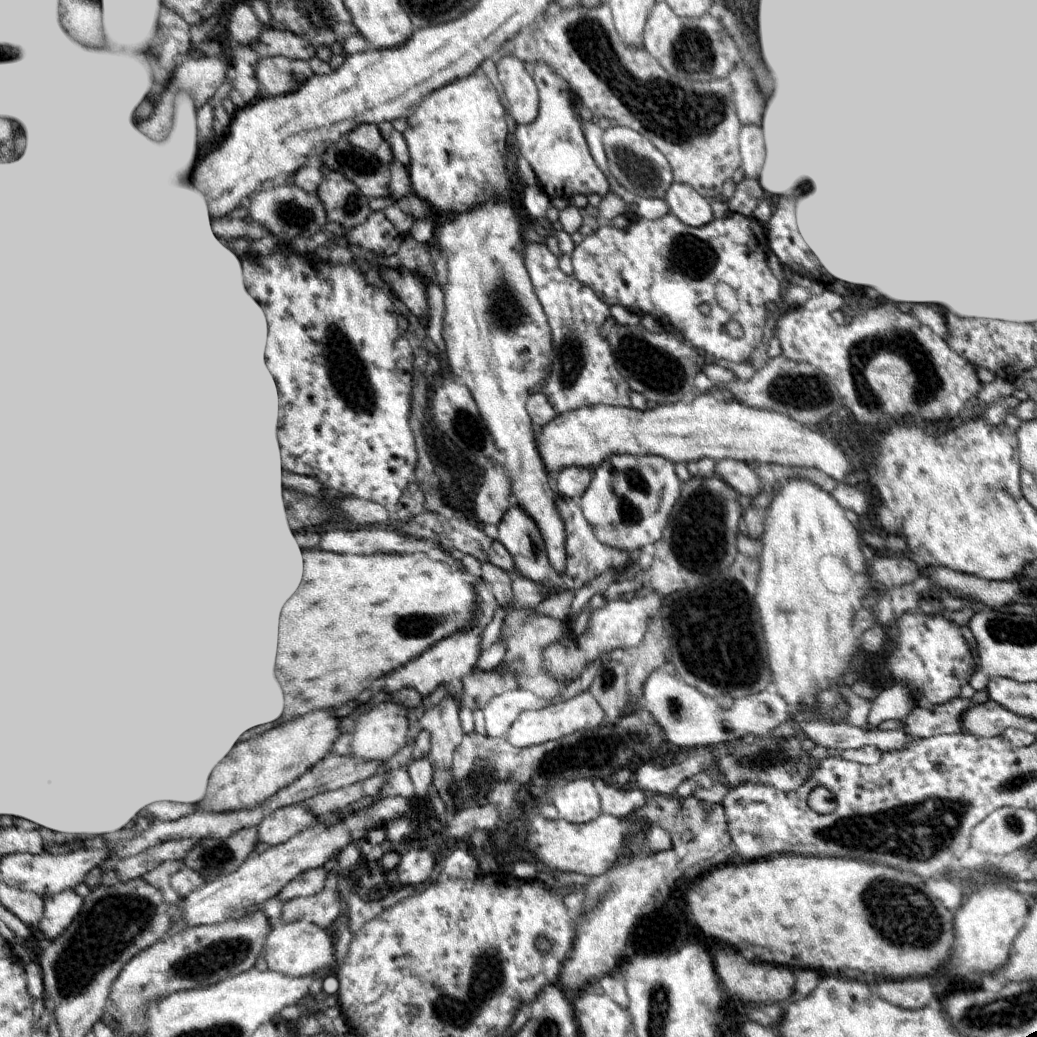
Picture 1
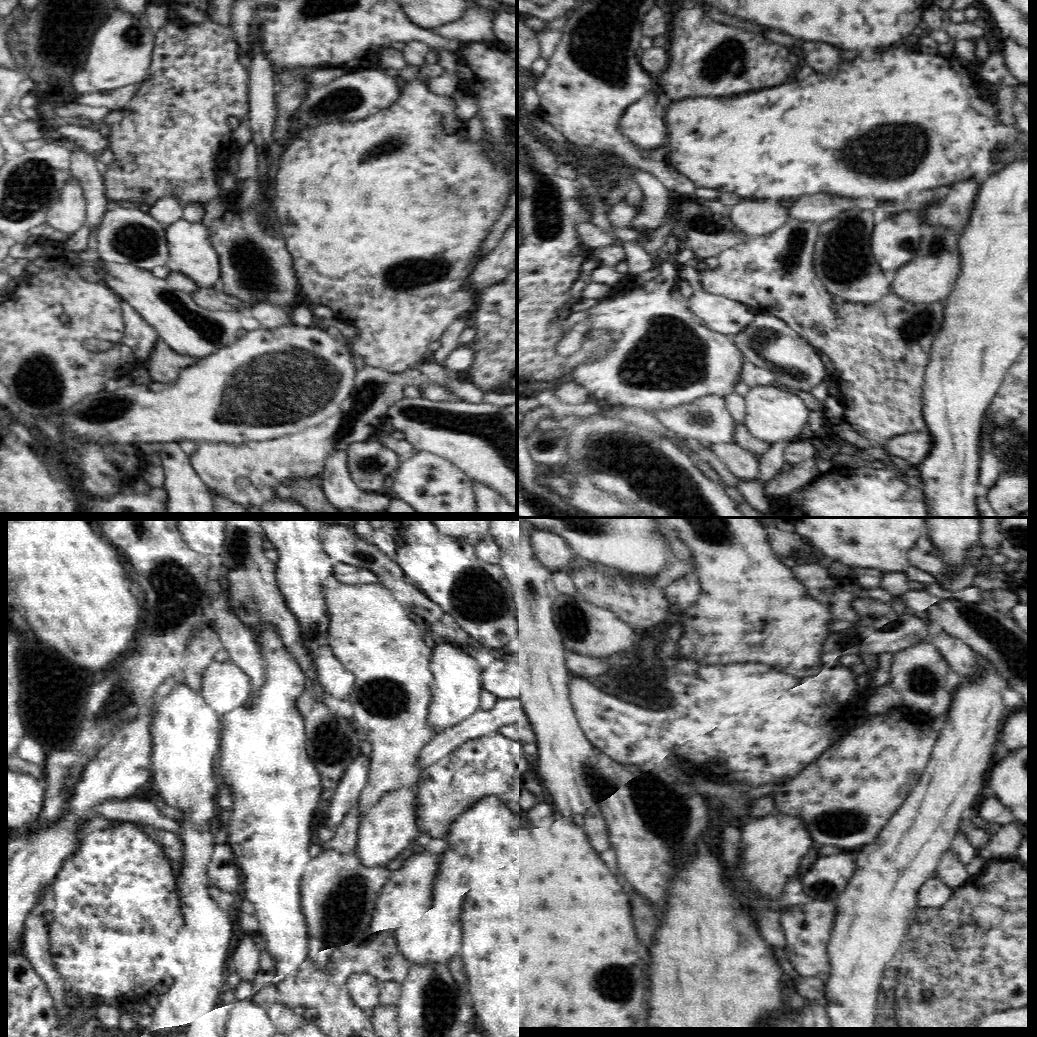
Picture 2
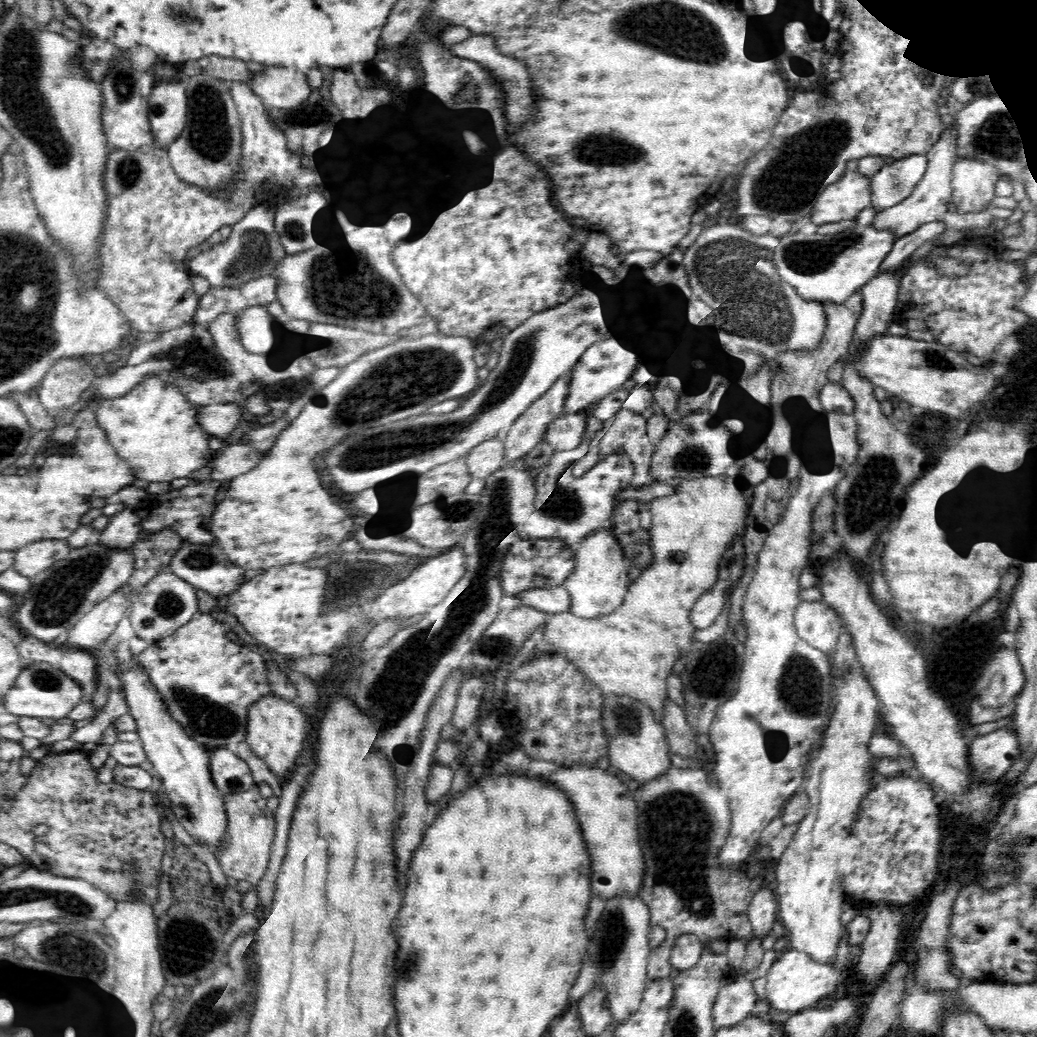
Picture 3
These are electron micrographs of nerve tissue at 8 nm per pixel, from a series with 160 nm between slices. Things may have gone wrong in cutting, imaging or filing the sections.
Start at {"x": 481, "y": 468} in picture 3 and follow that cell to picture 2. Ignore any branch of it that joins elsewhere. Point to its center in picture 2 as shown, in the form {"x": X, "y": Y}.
{"x": 553, "y": 552}

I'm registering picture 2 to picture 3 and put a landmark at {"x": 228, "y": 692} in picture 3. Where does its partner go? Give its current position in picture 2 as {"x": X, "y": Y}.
{"x": 841, "y": 789}

